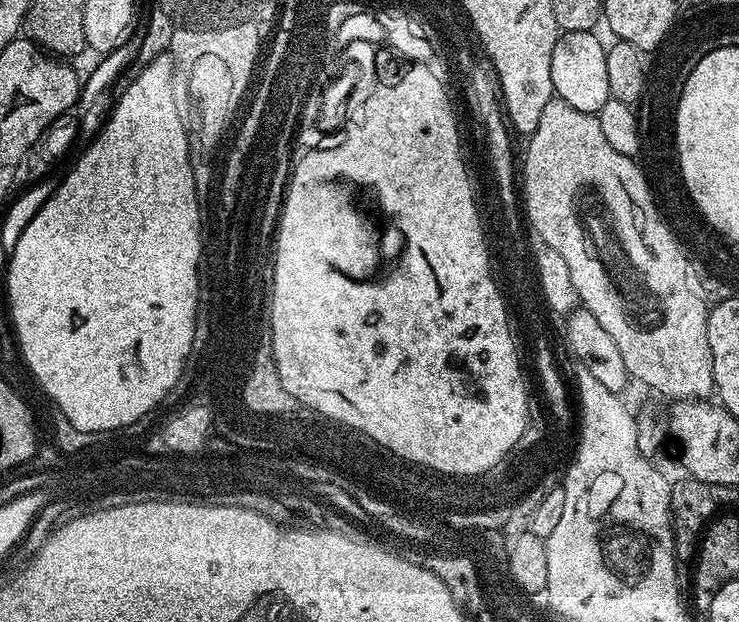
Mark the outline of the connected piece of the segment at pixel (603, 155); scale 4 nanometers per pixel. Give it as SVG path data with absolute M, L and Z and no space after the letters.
M559 98L546 102L538 130L527 137L526 144L522 208L525 213L528 211L527 223L532 223L544 246L562 254L582 307L594 314L606 334L614 338L629 377L661 392L656 393L661 397L669 396L672 402L711 397L714 385L708 337L710 303L694 266L684 264L684 256L676 249L675 231L653 212L652 204L645 202L643 180L636 168L606 142L595 114L574 110L574 106Z

